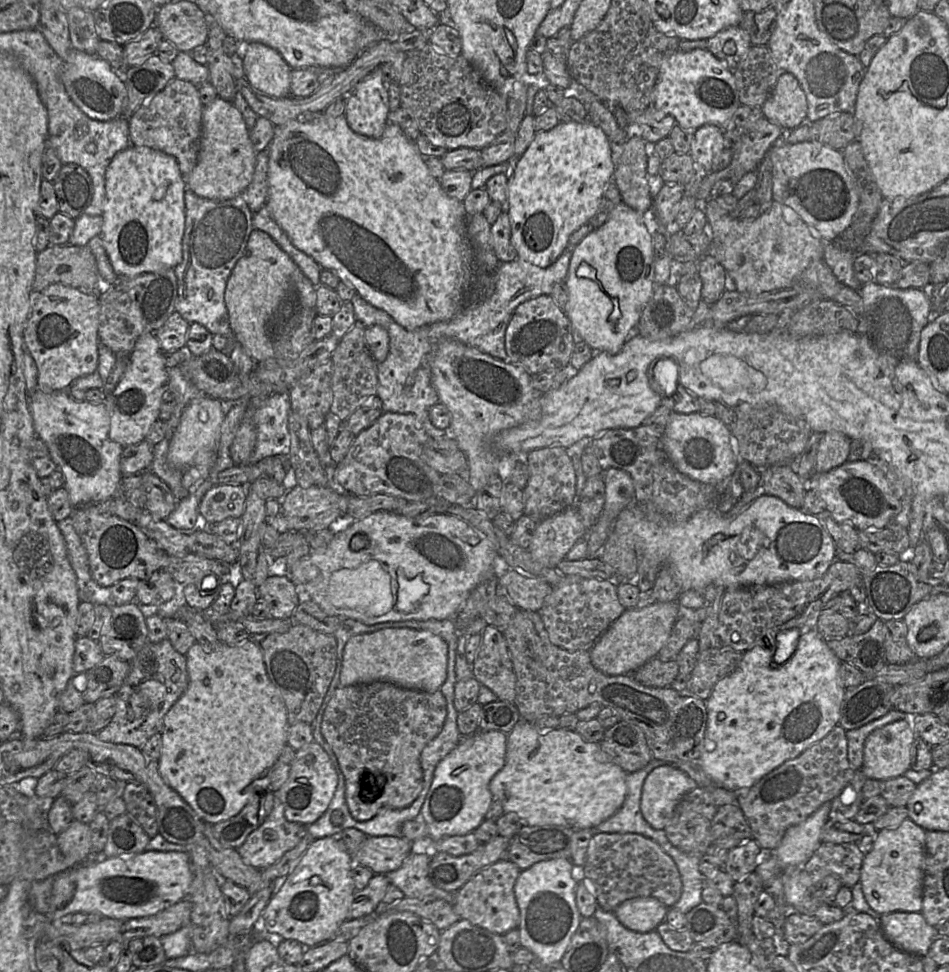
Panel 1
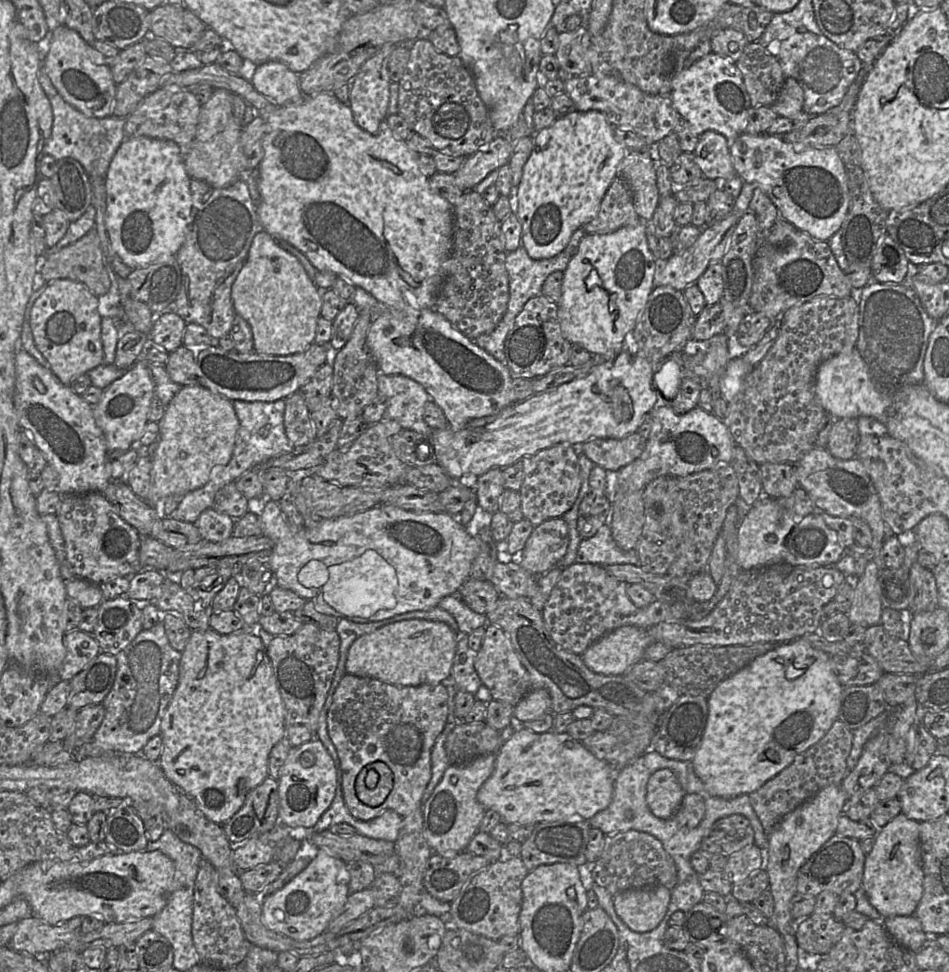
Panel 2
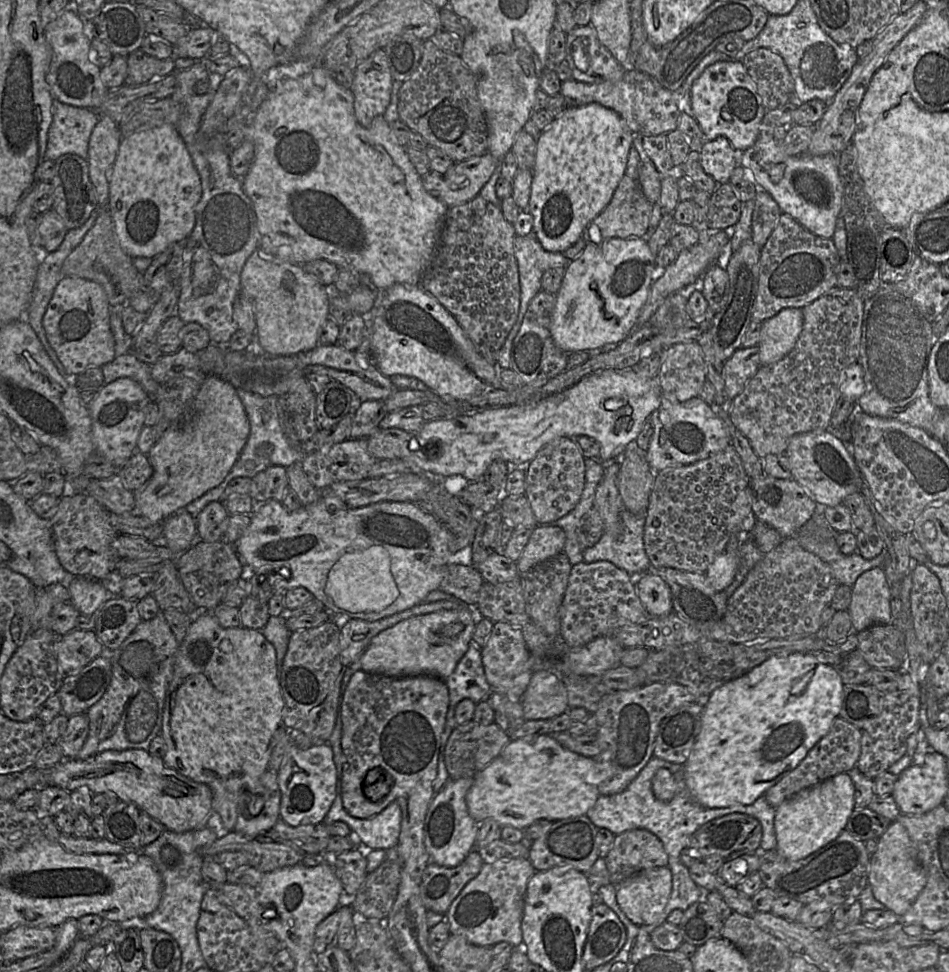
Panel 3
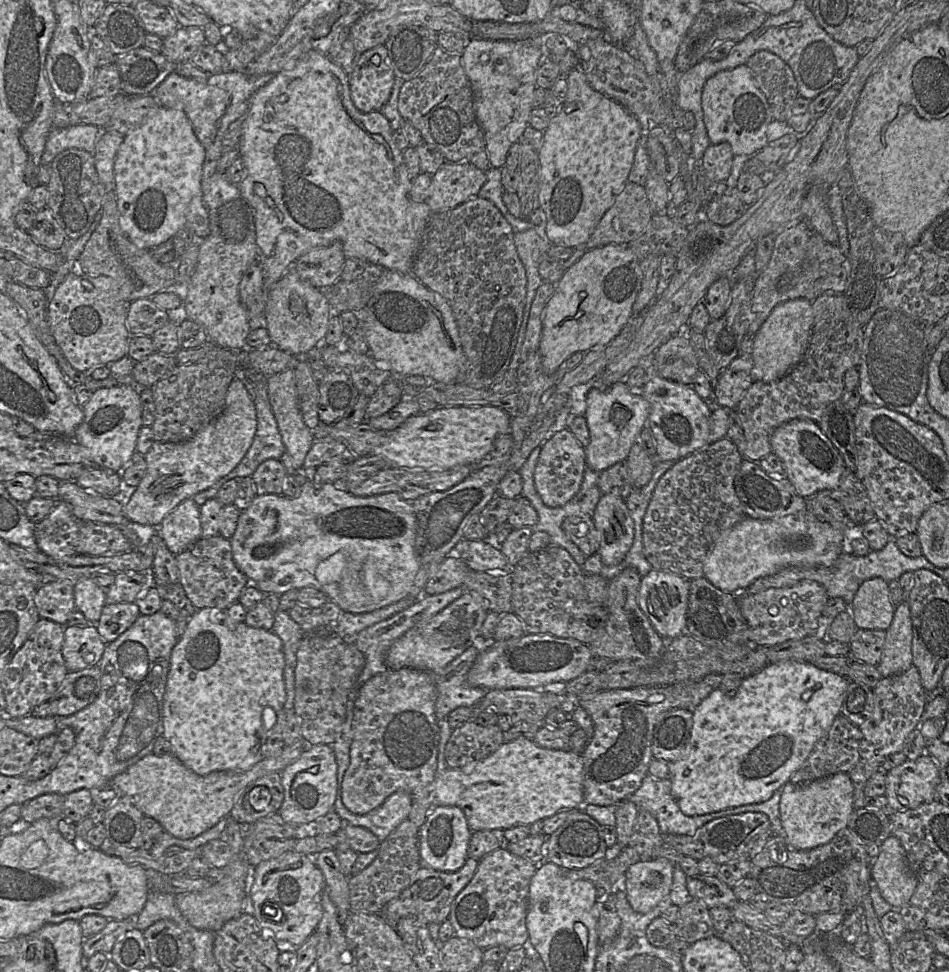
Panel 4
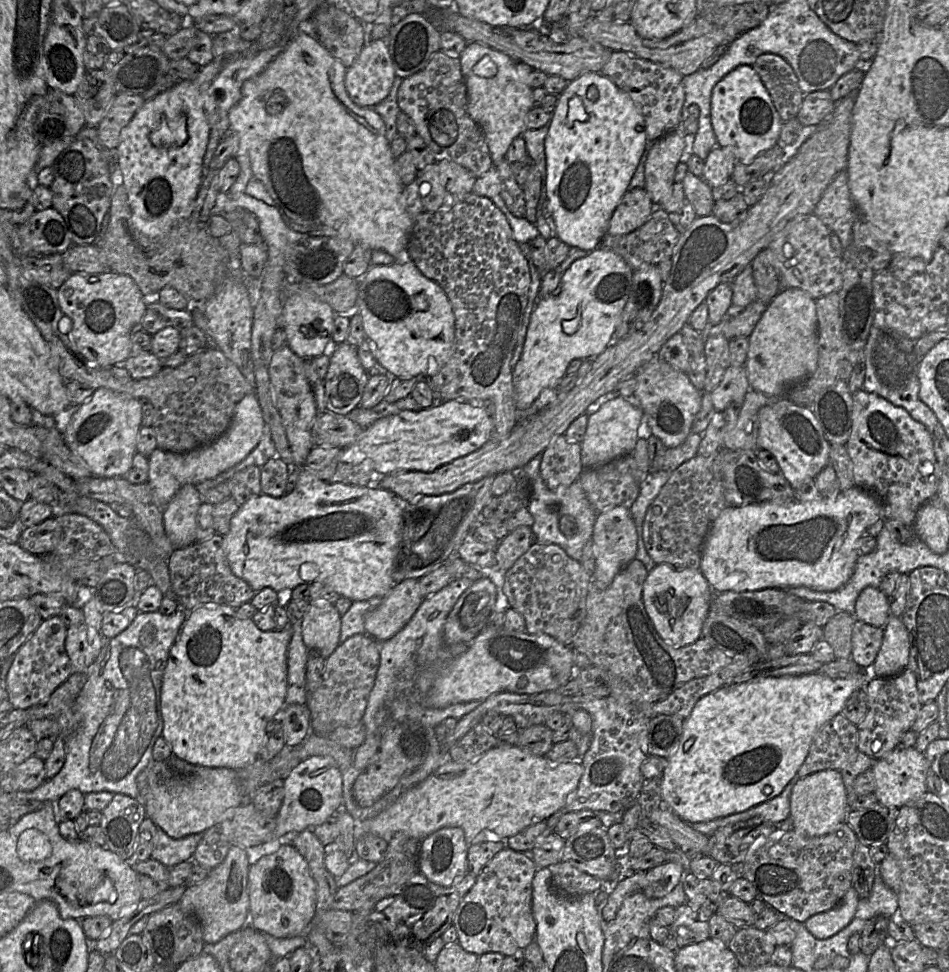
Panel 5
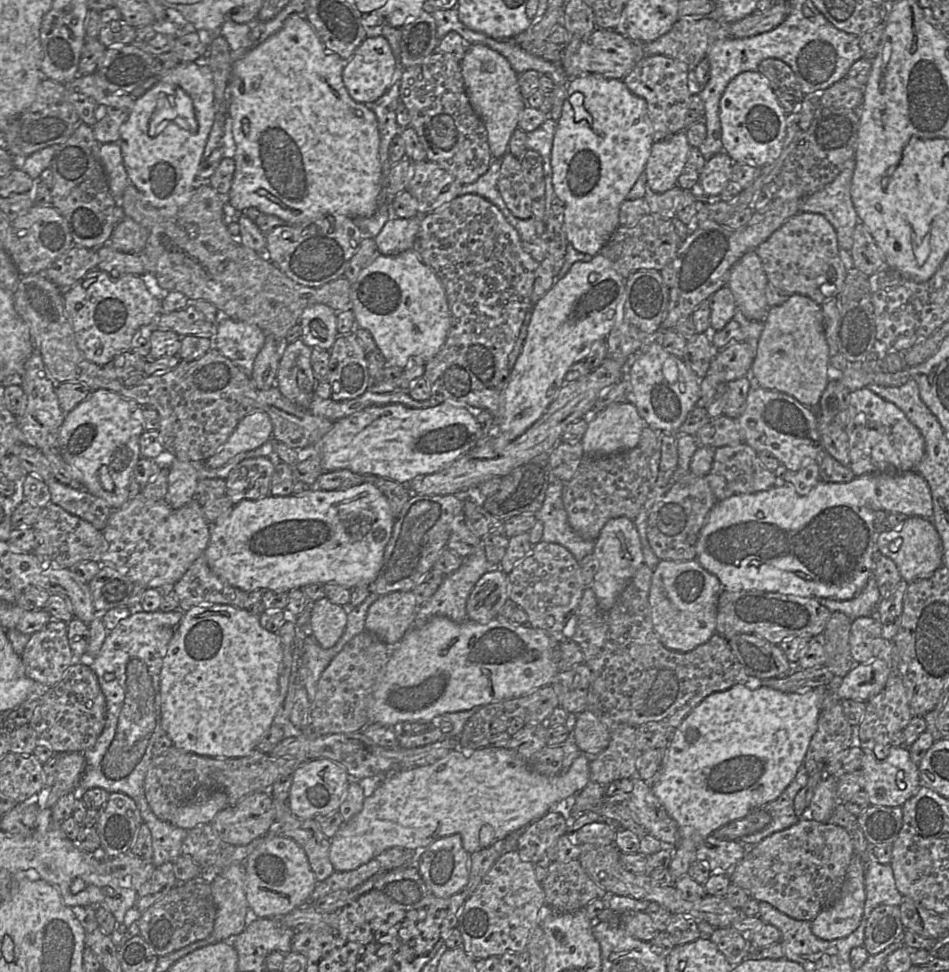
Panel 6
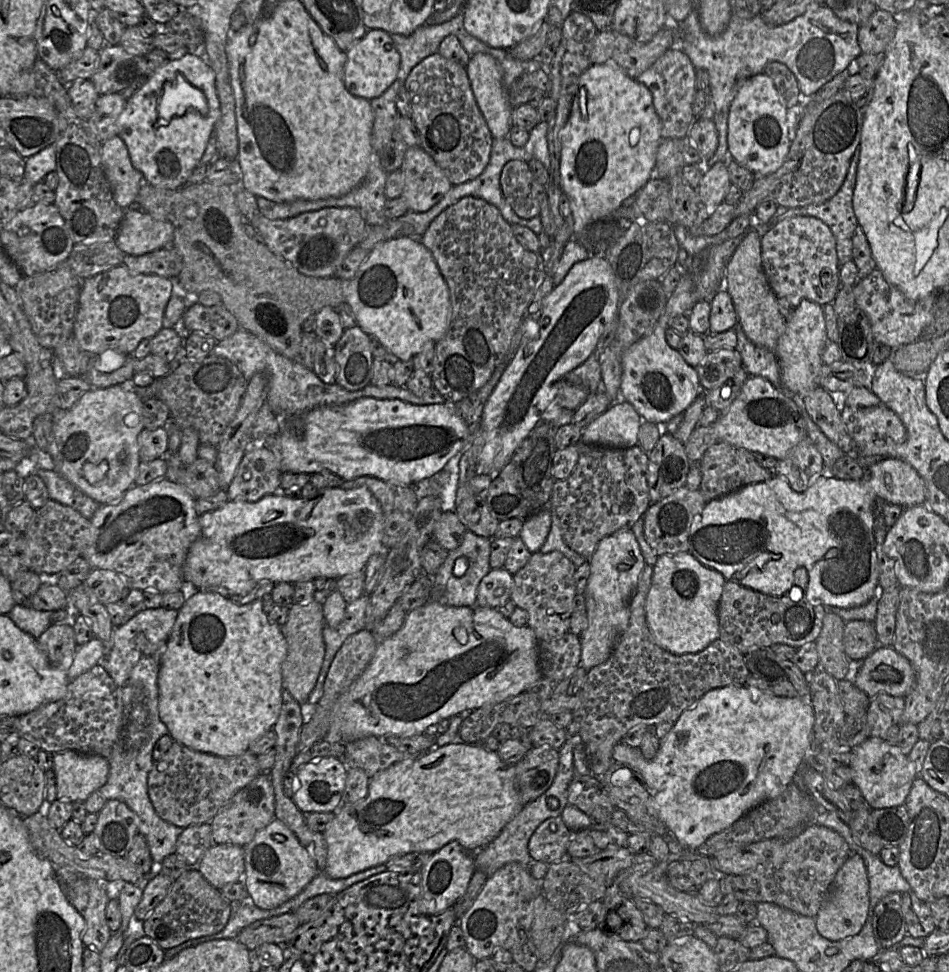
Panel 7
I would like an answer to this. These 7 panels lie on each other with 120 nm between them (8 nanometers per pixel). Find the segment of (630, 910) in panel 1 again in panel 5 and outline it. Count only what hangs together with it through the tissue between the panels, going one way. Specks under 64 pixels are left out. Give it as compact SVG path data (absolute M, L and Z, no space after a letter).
M664 862L646 874L646 885L642 893L648 898L661 898L669 894L685 874L684 868L674 862Z

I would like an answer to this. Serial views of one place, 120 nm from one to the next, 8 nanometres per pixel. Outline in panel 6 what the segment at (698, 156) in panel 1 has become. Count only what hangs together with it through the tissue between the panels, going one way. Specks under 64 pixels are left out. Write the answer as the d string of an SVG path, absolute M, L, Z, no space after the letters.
M720 152L706 161L699 171L698 190L705 199L718 199L731 177L731 168L734 162L725 153Z

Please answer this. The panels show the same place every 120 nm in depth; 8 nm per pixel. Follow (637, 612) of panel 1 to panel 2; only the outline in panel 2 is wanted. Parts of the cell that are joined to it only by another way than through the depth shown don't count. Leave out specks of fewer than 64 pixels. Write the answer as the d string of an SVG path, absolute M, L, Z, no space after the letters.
M636 626L619 627L591 644L581 655L584 664L593 672L603 675L624 675L634 664L643 660L651 638L646 629Z

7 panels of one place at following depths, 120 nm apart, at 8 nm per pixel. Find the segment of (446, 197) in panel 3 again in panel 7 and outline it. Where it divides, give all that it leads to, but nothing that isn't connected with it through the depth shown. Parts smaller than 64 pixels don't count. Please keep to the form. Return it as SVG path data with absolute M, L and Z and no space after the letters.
M420 146L407 148L400 170L404 175L404 188L400 197L412 212L426 212L453 186Z

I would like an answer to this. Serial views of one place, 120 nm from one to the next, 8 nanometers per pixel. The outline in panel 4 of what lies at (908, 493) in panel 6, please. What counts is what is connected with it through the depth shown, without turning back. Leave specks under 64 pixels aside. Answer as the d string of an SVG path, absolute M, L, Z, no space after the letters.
M809 511L768 520L746 516L723 532L714 543L704 561L703 577L718 589L735 594L746 589L756 579L774 574L788 566L831 566L843 551L843 541L844 529L834 528L829 523L819 520Z

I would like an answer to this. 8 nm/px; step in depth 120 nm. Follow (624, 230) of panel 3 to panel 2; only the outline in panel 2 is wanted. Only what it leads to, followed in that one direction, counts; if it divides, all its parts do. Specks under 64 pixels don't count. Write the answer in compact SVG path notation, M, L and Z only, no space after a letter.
M616 177L606 191L597 216L583 228L586 234L607 234L641 222L637 215L632 193L626 182Z

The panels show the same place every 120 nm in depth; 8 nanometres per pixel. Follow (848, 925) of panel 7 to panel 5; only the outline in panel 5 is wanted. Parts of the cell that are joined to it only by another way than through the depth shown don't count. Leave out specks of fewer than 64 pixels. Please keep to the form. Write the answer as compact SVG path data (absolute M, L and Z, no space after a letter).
M852 886L836 907L809 917L804 924L815 938L830 938L853 920L859 900L860 897Z

